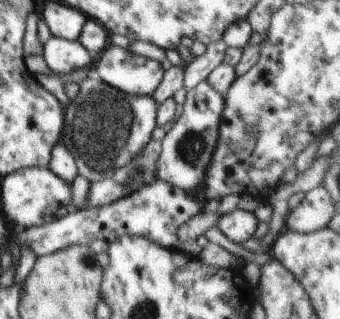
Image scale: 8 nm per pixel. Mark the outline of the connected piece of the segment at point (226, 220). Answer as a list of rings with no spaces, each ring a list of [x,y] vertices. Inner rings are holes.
[[[236,209],[220,216],[217,226],[234,243],[241,244],[253,237],[258,223],[259,219],[256,217],[255,212]]]

